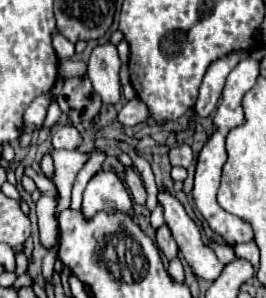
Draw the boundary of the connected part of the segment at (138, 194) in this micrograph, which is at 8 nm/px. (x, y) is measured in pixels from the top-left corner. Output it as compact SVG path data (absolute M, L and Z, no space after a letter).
M125 168L125 184L127 184L127 188L131 190L133 200L135 200L137 204L145 204L147 194L145 194L145 188L143 188L143 182L141 182L141 176L139 176L137 170Z

